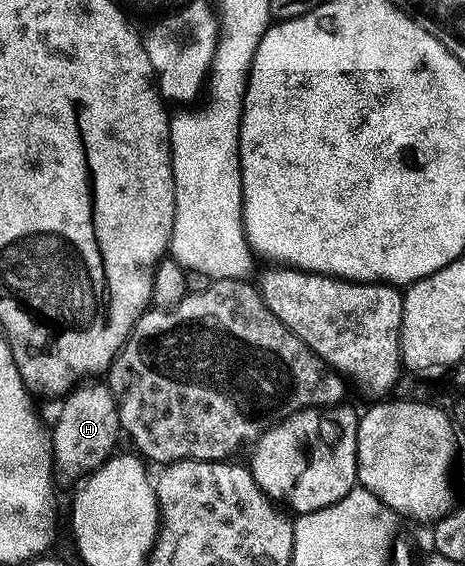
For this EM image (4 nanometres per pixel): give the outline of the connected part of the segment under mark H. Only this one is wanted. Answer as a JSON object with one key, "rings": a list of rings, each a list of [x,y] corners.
{"rings":[[[86,380],[75,385],[61,402],[62,411],[58,414],[58,423],[55,424],[54,430],[52,426],[56,462],[70,474],[85,476],[97,466],[105,464],[119,449],[118,434],[120,438],[123,428],[118,415],[118,400],[105,381]]]}

